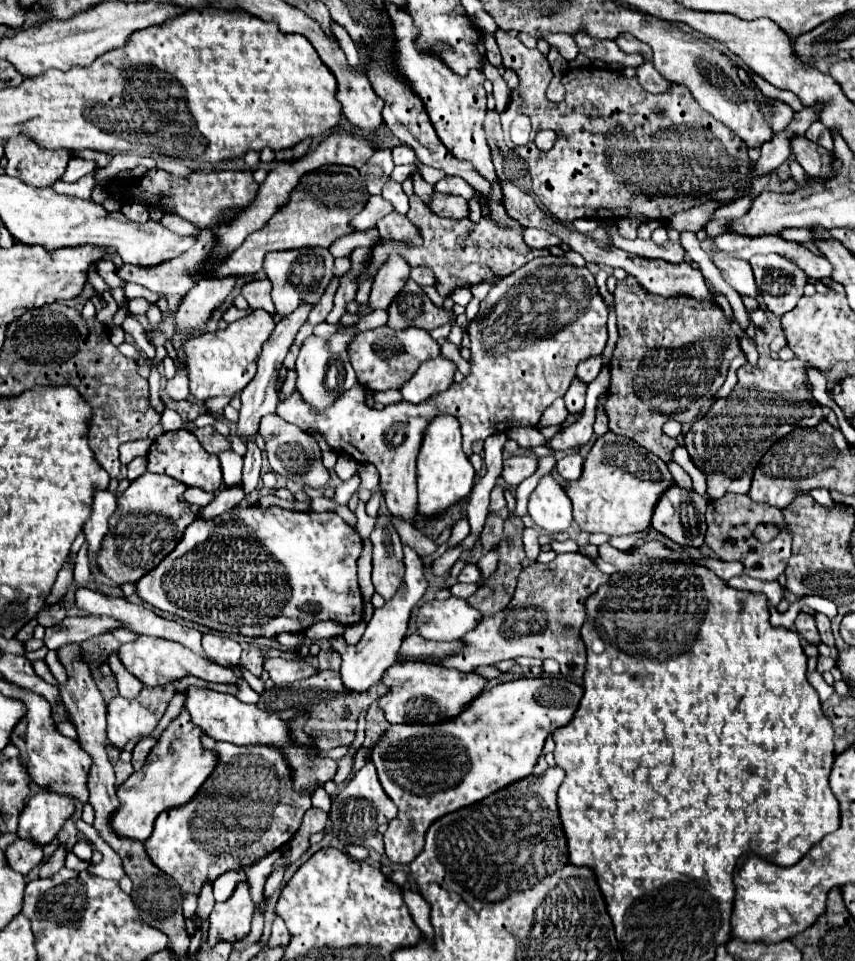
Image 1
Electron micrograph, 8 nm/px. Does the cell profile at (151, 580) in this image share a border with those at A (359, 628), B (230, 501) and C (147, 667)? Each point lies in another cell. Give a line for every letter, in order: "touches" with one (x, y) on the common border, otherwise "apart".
A: touches (353, 623)
B: touches (214, 518)
C: apart

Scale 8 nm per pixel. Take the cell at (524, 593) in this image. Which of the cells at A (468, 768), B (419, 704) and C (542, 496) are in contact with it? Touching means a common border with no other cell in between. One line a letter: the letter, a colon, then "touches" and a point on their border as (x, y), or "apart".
A: touches (570, 679)
B: touches (454, 668)
C: apart

